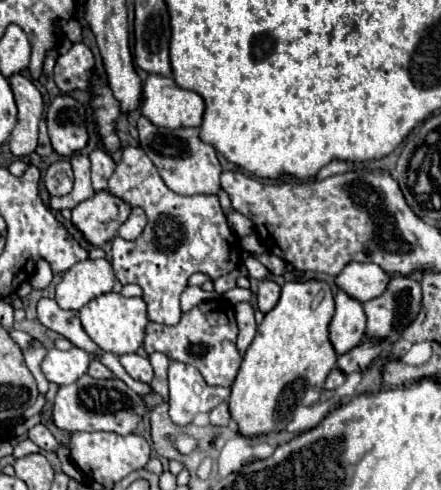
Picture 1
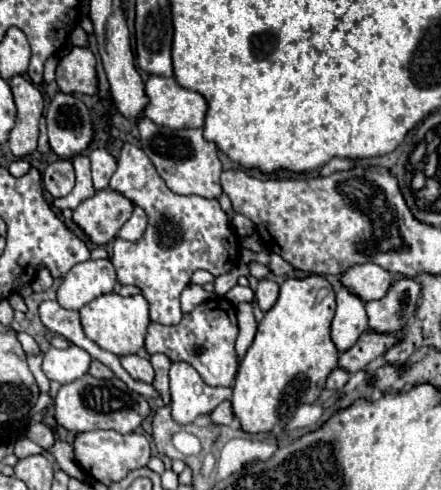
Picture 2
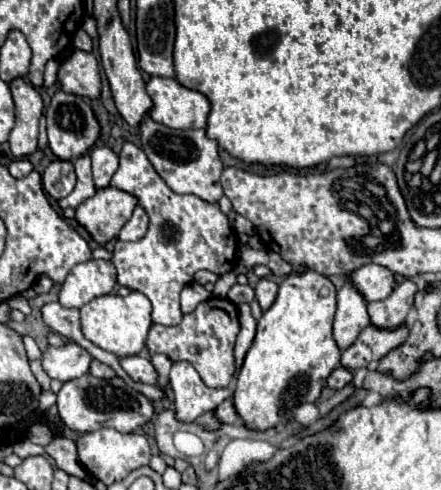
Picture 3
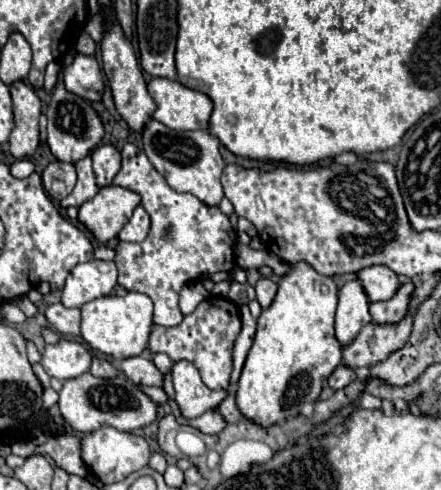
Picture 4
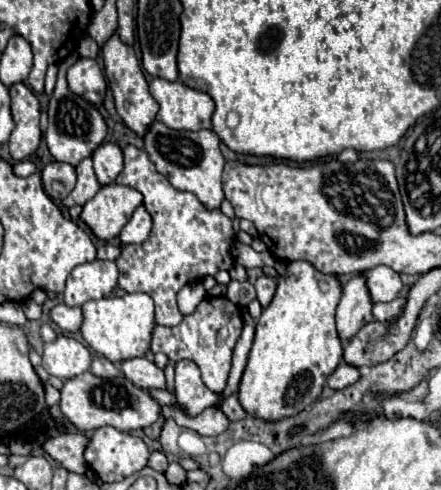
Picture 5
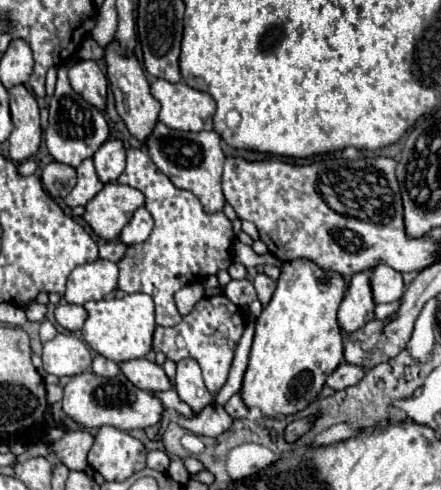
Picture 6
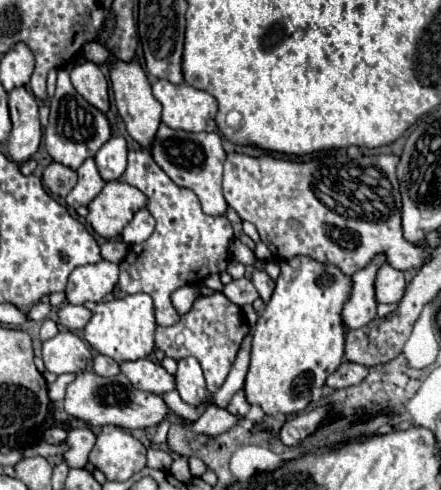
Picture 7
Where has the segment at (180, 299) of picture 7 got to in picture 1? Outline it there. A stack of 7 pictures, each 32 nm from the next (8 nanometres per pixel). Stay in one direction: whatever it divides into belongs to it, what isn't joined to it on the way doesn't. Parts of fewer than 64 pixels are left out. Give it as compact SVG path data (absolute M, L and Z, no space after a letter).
M190 286L190 288L186 288L184 292L182 292L182 312L188 312L190 308L194 308L196 304L200 304L200 302L204 302L204 300L208 300L210 298L210 294L208 292L204 292L200 286Z

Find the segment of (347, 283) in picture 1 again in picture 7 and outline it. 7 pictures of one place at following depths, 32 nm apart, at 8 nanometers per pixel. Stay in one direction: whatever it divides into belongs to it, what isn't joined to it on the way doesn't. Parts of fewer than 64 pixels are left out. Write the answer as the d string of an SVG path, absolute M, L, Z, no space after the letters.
M388 264L380 266L374 280L374 290L376 290L376 302L400 302L406 290L404 272L394 270Z

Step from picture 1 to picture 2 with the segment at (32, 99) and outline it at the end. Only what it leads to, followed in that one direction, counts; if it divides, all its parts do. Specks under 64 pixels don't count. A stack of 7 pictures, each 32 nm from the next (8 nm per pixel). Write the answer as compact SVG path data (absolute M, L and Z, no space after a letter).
M14 76L8 82L18 108L16 126L10 132L8 144L14 156L28 156L36 150L36 142L38 142L38 122L44 112L42 94L24 76Z

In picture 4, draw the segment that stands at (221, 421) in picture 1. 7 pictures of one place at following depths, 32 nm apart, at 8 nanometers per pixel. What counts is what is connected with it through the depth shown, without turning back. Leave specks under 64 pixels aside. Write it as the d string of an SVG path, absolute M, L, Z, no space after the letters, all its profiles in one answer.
M230 394L220 406L218 406L218 412L222 414L222 418L228 422L228 424L232 424L232 422L238 422L238 420L242 420L244 416L240 414L240 410L238 410L238 406L236 406L236 402L234 402L234 396Z

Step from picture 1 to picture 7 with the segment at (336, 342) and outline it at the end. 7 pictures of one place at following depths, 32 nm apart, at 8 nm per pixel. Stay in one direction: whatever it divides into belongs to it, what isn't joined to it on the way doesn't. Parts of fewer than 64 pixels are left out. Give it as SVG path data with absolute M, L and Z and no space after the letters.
M376 256L366 268L352 276L352 294L344 302L340 318L348 330L356 330L366 326L376 318L376 298L374 298L374 278L378 268L384 264L384 256Z

